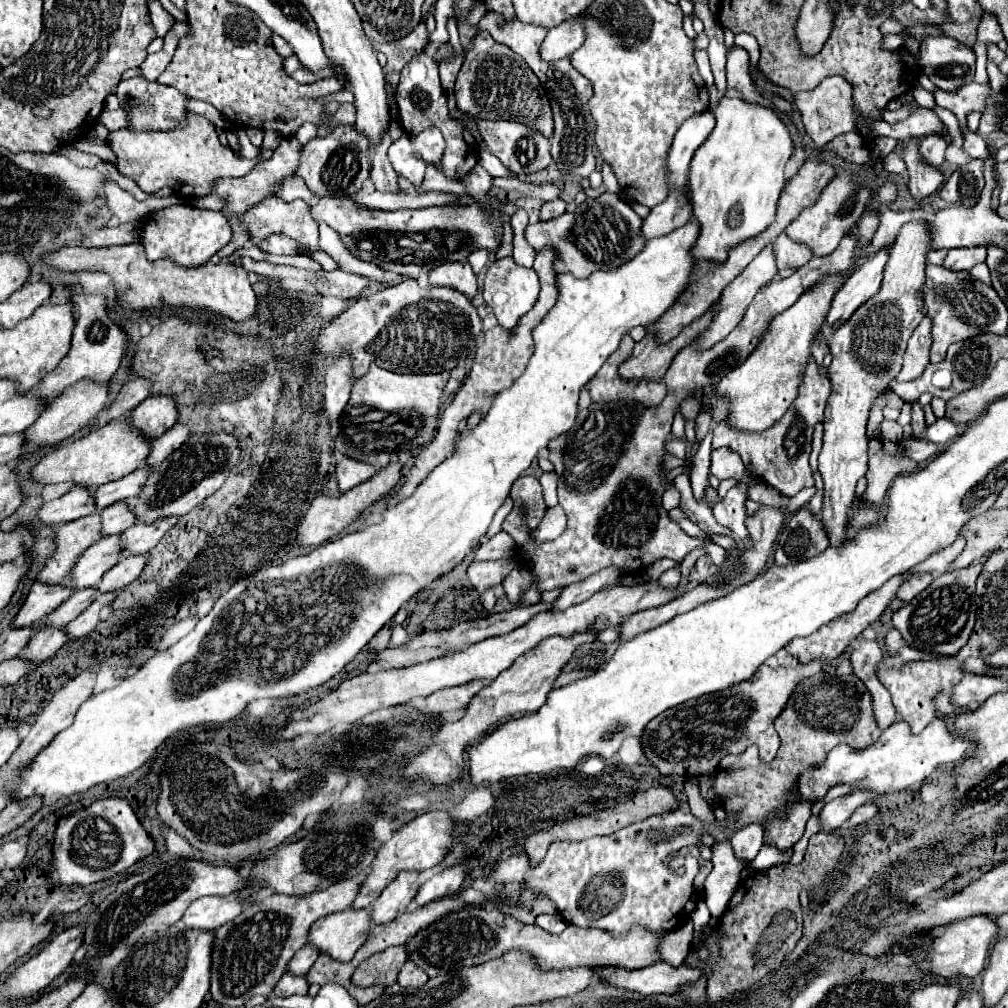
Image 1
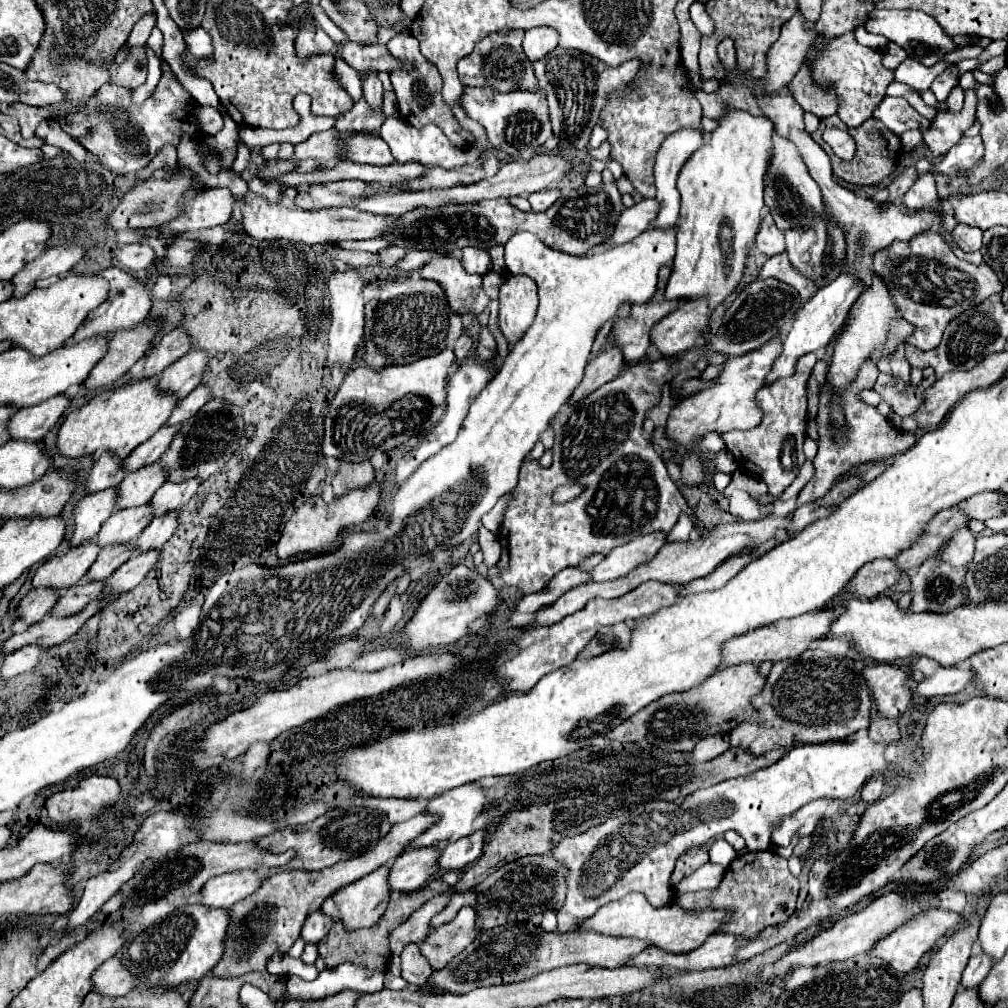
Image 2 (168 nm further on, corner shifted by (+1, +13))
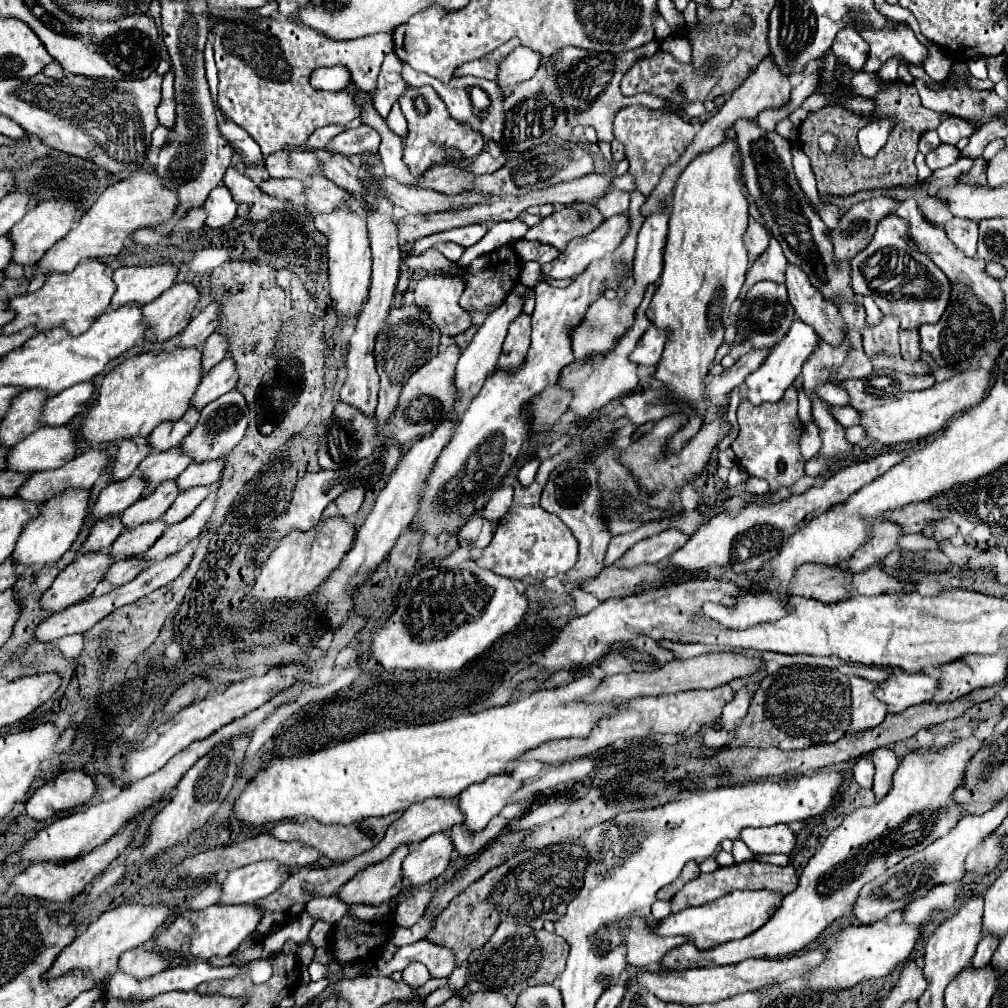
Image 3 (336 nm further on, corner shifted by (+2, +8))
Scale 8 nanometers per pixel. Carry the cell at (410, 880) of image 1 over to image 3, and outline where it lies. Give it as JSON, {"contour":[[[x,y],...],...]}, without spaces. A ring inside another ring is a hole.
{"contour":[[[444,832],[428,836],[426,840],[418,842],[418,846],[414,846],[414,850],[406,856],[402,864],[404,878],[410,880],[412,886],[428,884],[446,870],[452,858],[452,850],[452,840]]]}

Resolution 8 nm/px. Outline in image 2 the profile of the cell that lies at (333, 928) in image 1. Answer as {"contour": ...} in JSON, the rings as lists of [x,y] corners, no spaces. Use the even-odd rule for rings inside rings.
{"contour":[[[383,865],[383,867],[375,869],[373,873],[369,873],[367,877],[363,877],[363,879],[347,885],[347,887],[335,891],[335,893],[333,893],[331,897],[327,897],[327,899],[323,901],[323,905],[321,905],[323,915],[331,917],[335,923],[341,923],[341,925],[345,927],[345,931],[355,931],[355,929],[363,929],[363,927],[373,927],[373,925],[381,919],[381,915],[383,915],[383,911],[385,911],[385,907],[387,907],[387,903],[389,903],[387,871],[389,871],[389,867]]]}

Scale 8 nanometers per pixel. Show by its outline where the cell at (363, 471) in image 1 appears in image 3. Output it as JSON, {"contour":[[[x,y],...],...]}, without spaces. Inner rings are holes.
{"contour":[[[354,486],[350,490],[346,490],[344,494],[340,494],[334,502],[330,502],[324,508],[322,518],[332,518],[332,516],[350,518],[350,516],[354,516],[360,510],[360,506],[362,506],[364,492],[366,492],[366,488],[362,488],[362,486]]]}

